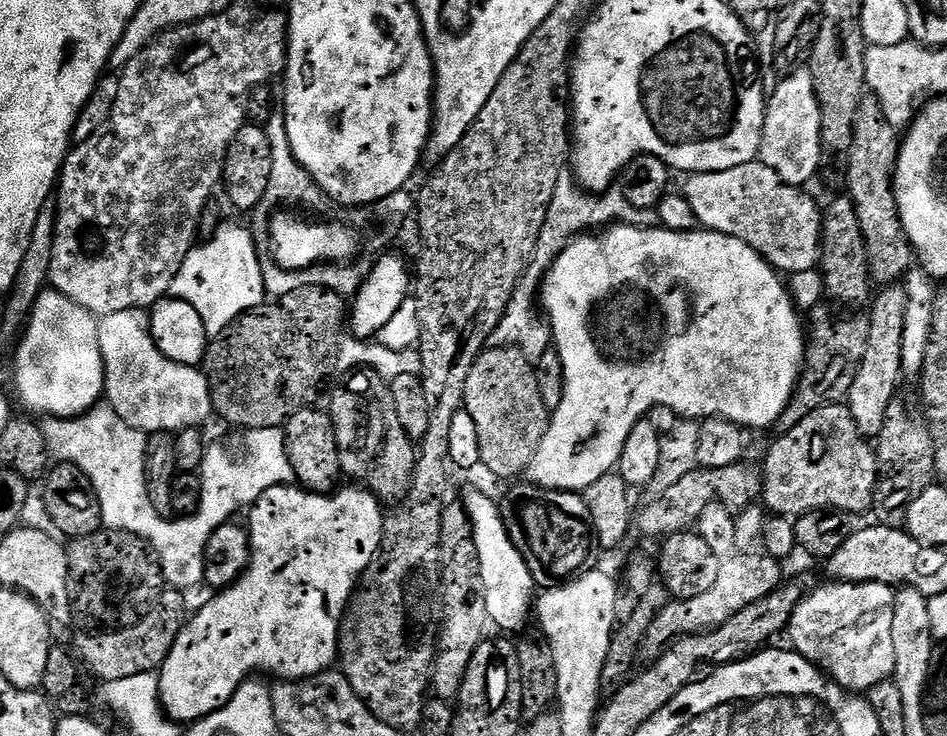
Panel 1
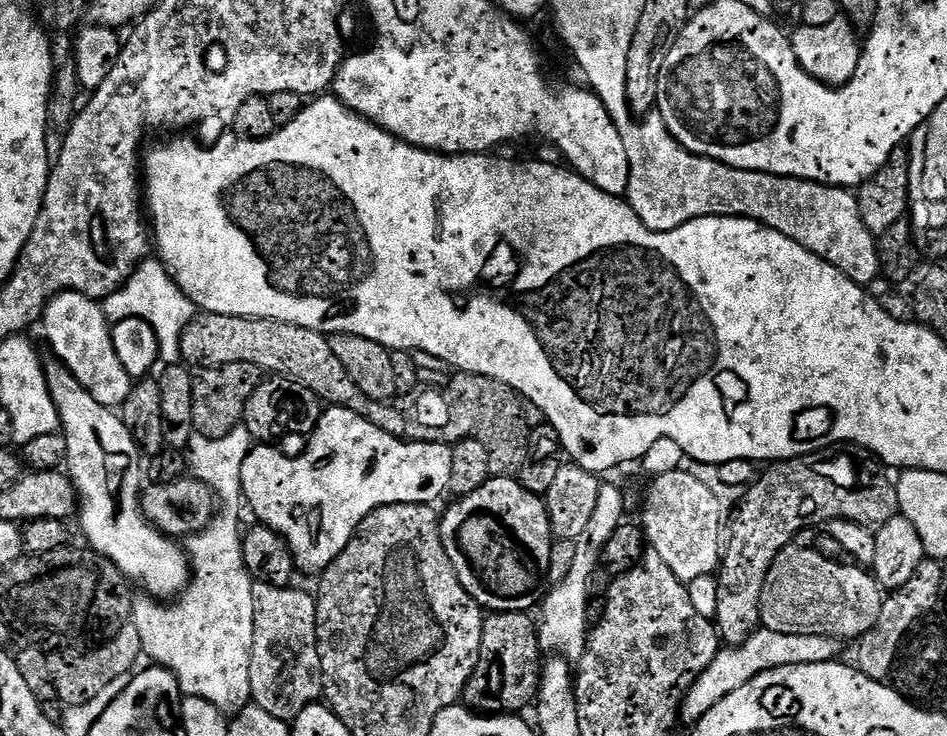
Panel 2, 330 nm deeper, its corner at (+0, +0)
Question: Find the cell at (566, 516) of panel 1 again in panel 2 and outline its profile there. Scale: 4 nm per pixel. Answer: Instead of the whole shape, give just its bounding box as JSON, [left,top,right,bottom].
[440,476,554,614]

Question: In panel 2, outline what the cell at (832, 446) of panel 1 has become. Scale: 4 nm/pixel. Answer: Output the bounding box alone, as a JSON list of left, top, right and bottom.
[714,450,898,646]

